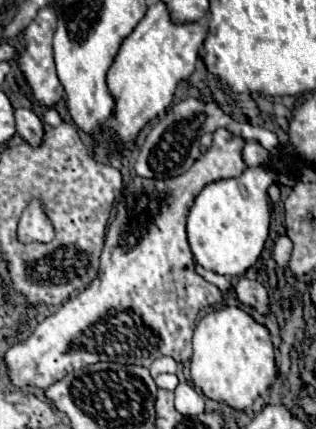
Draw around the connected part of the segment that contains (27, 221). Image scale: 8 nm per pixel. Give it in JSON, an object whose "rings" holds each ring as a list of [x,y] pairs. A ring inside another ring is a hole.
{"rings":[[[31,201],[19,221],[19,241],[21,243],[31,243],[31,241],[47,243],[51,239],[53,239],[51,221],[47,219],[43,207],[37,205],[35,201]],[[41,221],[43,221],[43,225],[41,225]]]}

